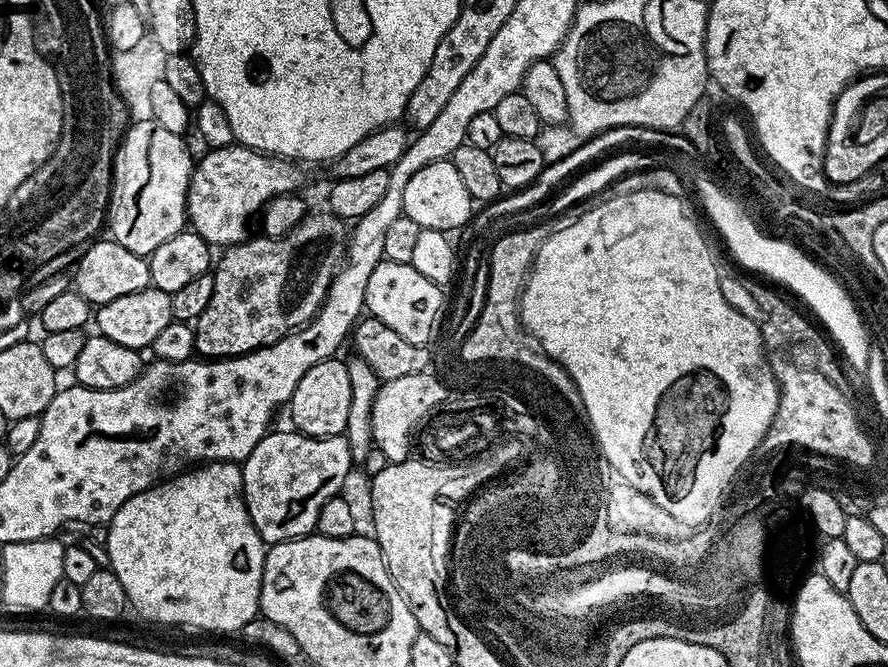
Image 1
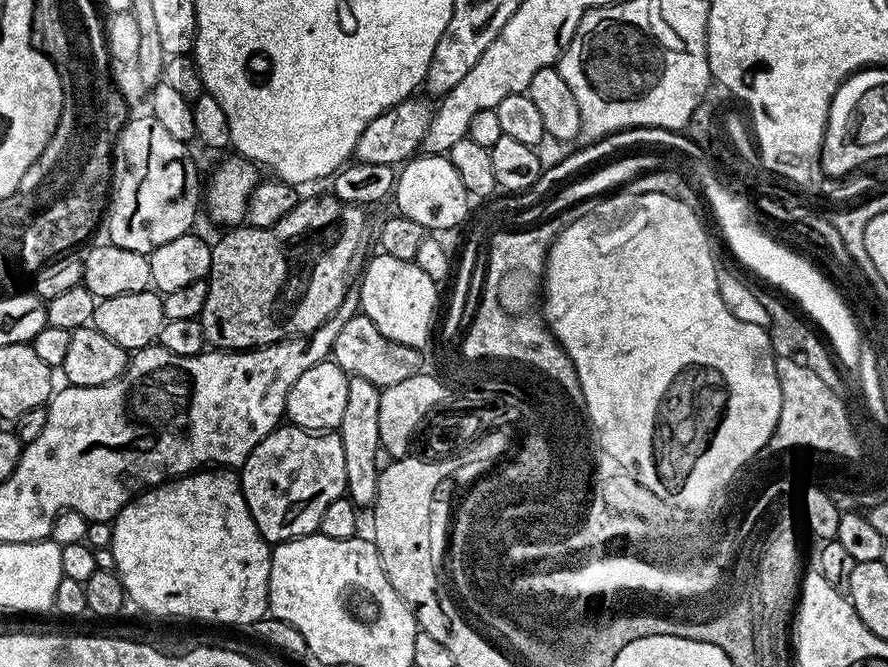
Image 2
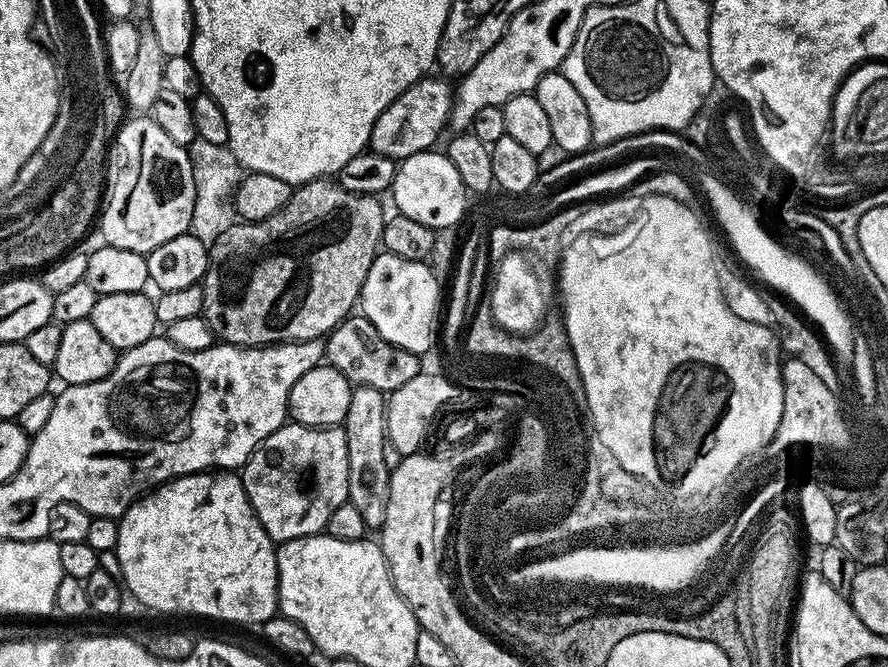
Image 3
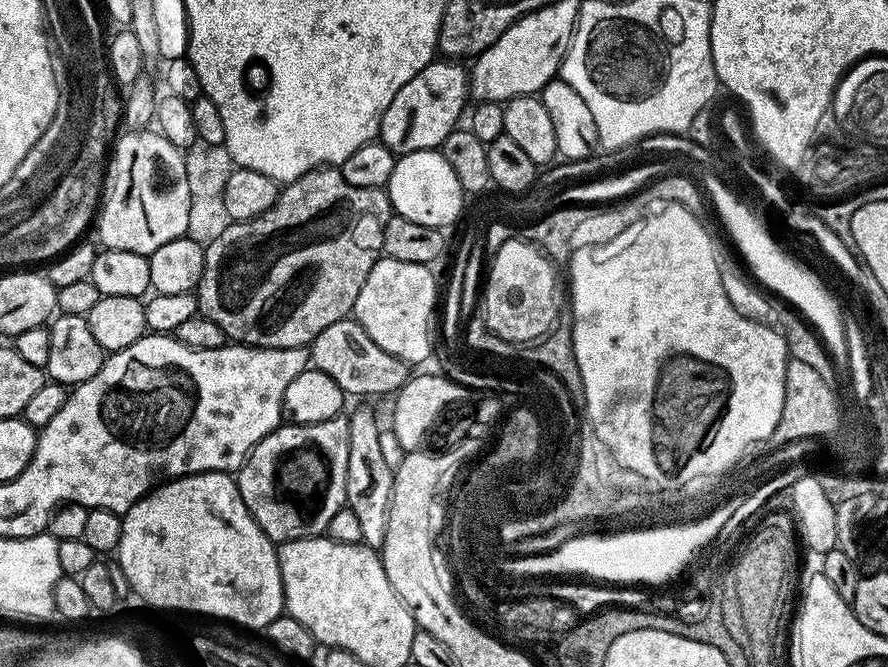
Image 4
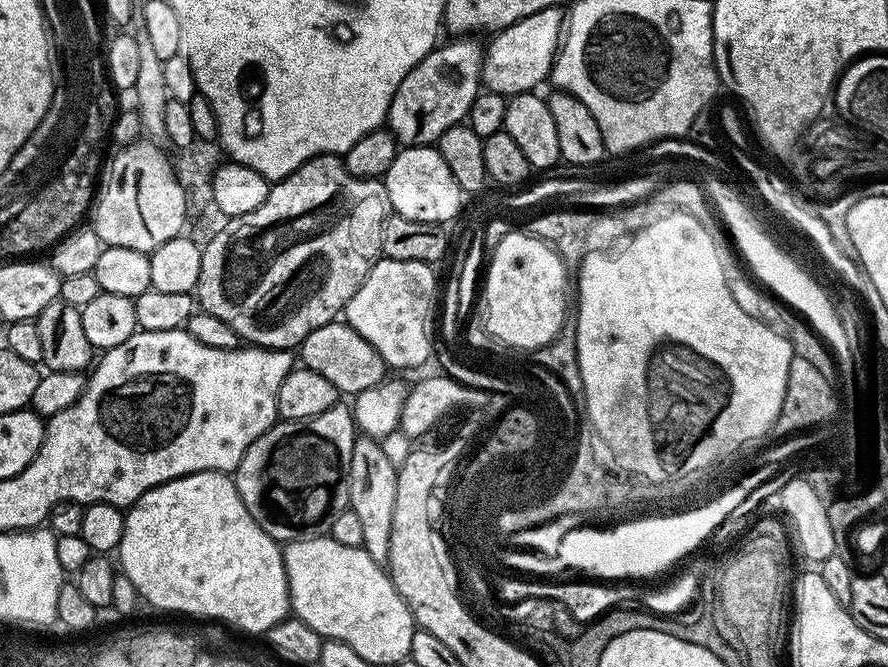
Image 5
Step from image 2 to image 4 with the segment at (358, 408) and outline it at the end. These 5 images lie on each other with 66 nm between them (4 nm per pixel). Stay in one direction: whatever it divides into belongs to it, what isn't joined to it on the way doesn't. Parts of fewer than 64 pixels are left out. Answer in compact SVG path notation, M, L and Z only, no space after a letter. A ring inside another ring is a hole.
M356 410L353 412L352 416L349 415L348 418L348 452L347 452L347 507L351 509L351 511L355 514L358 522L361 523L361 529L363 534L363 543L367 546L372 547L374 549L381 549L384 544L384 536L385 536L385 522L388 519L388 504L389 498L392 496L392 477L394 472L390 470L384 461L382 453L380 451L380 440L379 434L381 431L381 425L378 424L376 420L375 414L370 410Z

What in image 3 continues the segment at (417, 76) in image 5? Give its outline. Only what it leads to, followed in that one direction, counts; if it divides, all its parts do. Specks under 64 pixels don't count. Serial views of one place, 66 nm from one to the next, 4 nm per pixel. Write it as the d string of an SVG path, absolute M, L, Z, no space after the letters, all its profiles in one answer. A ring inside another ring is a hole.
M424 77L414 86L408 87L394 102L390 102L386 110L382 110L368 139L371 151L399 162L416 153L429 151L435 145L433 143L440 132L445 131L454 94L445 79L434 77Z

